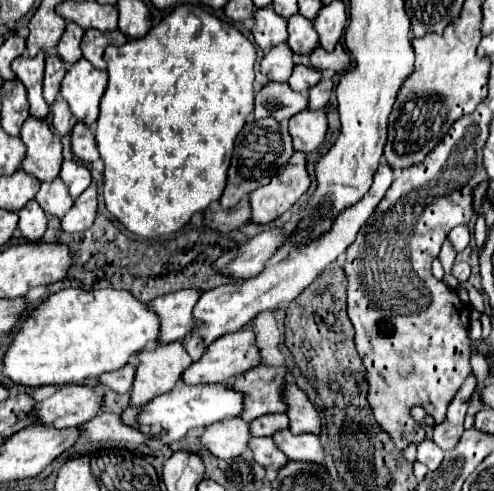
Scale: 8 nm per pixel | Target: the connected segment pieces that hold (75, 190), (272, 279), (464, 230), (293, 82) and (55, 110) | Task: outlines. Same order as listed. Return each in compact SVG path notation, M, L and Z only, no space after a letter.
M64 161L62 171L60 171L60 179L64 181L64 185L68 187L68 191L74 199L80 197L92 183L90 171L82 163L76 163L76 161Z
M382 161L376 175L374 175L374 183L372 183L370 191L356 205L342 211L336 217L332 229L328 233L324 233L318 241L314 241L308 247L292 249L290 255L278 263L276 263L276 257L270 259L266 263L264 271L254 279L234 281L230 285L222 285L222 287L216 287L216 289L204 293L194 307L192 315L198 321L198 325L192 327L190 335L198 335L204 341L204 345L210 345L218 337L222 337L226 333L234 333L234 331L242 329L244 325L248 325L254 319L254 315L258 315L262 311L274 311L274 309L278 309L278 305L282 301L294 301L306 287L310 287L310 283L324 271L326 265L336 261L338 255L346 253L350 243L356 239L360 227L370 219L376 205L382 201L392 179L394 179L394 171L388 167L386 161Z
M460 225L460 227L454 227L450 233L448 233L448 241L452 243L454 251L462 251L468 241L470 241L470 231L466 225Z
M294 65L292 77L288 79L290 87L294 91L308 91L310 87L314 87L318 81L322 79L322 73L316 71L314 67L306 67L306 65Z
M58 95L56 101L52 103L50 107L50 113L52 113L52 127L58 131L58 135L66 135L70 131L70 119L72 119L72 113L68 109L68 103Z

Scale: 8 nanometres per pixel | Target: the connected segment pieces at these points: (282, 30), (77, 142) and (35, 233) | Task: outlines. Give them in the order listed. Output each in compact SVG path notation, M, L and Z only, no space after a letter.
M272 7L258 9L254 13L254 27L252 27L254 41L258 43L258 47L262 51L268 51L274 45L286 43L286 39L288 39L286 25L288 23L280 15L276 15Z
M76 123L72 129L72 153L82 161L82 163L92 163L96 159L100 159L98 149L96 149L96 141L94 141L94 133L88 125L84 123Z
M30 201L24 209L18 211L18 217L20 217L18 229L22 231L24 239L30 243L40 243L42 235L46 233L46 227L48 227L48 217L40 209L40 205L36 201Z

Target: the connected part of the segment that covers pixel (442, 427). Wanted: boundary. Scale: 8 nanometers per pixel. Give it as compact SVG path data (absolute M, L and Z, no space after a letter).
M472 373L468 377L468 381L462 383L460 387L460 393L450 401L450 407L448 407L448 417L444 423L440 423L436 429L434 429L434 443L448 451L450 447L456 445L456 439L460 439L460 433L464 431L462 423L464 423L464 415L466 415L466 407L468 407L468 399L472 395L472 391L476 389L476 375Z

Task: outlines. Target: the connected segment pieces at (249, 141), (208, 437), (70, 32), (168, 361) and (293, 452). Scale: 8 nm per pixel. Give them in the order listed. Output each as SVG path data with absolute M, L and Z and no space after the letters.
M266 117L266 119L244 123L244 127L238 133L236 143L234 143L234 153L232 153L232 161L230 161L230 169L228 169L228 187L224 189L220 205L224 209L230 209L244 195L252 193L254 189L262 187L264 183L270 183L272 175L276 175L276 171L280 167L284 167L284 163L288 163L292 153L294 153L294 149L292 149L292 137L288 133L288 121L276 123L276 119Z
M240 417L224 419L220 423L212 423L204 427L200 435L202 447L206 447L218 459L232 459L246 451L250 439L248 423Z
M72 21L66 23L66 31L64 31L64 35L62 35L62 39L60 39L58 47L56 47L60 59L66 65L72 65L72 63L76 63L82 57L82 51L80 51L82 35L84 35L84 29L82 27L78 27Z
M180 341L140 351L130 403L144 405L154 397L172 391L190 363L192 359Z
M288 429L276 431L272 437L276 447L284 451L284 455L292 461L310 461L324 465L324 451L320 445L320 439L316 435L292 435Z

